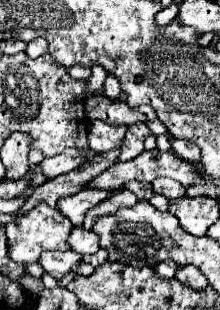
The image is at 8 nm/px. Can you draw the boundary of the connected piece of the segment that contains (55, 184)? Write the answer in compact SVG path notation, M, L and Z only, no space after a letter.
M114 149L114 151L104 153L104 155L96 155L86 167L80 167L80 169L74 169L70 173L48 179L46 183L42 183L40 187L34 189L30 199L22 205L20 213L30 211L34 205L38 205L42 201L46 201L50 207L56 207L58 199L78 193L80 189L86 187L86 181L92 181L94 177L98 177L98 173L104 173L106 169L110 169L110 165L118 163L118 155L120 155L120 149Z

